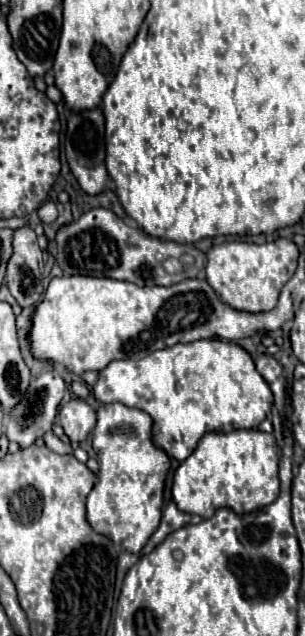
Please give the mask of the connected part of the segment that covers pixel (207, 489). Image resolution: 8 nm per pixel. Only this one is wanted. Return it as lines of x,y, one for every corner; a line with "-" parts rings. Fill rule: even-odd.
247,429
247,431
231,431
231,433
219,433
209,431
199,441
197,449
179,465
173,477
173,499
177,507
185,513
197,513
203,519
209,519
215,509
219,507
231,507
235,513
249,513
255,509
261,509
269,503
273,503
279,495
279,445
273,435
263,433
259,429

